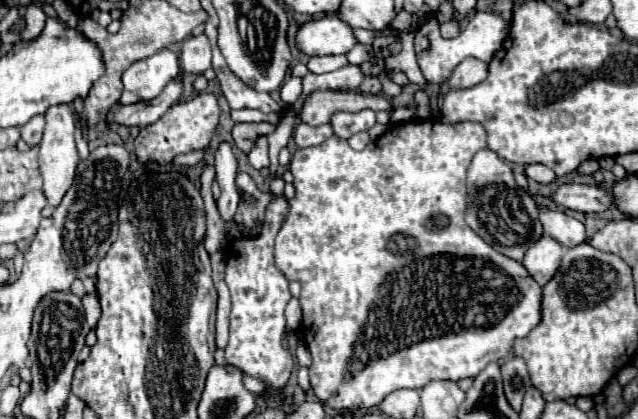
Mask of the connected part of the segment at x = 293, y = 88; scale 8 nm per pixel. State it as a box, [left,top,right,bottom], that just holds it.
[279,77,301,103]

